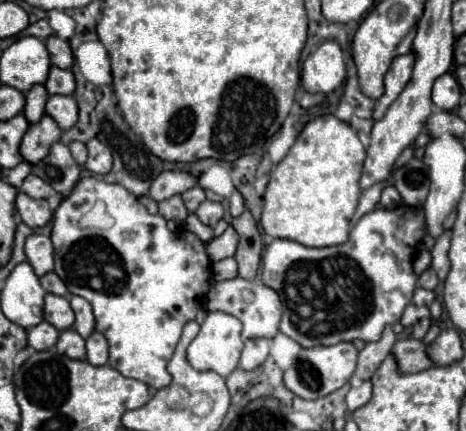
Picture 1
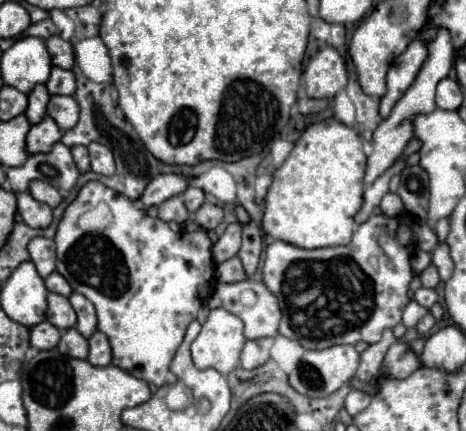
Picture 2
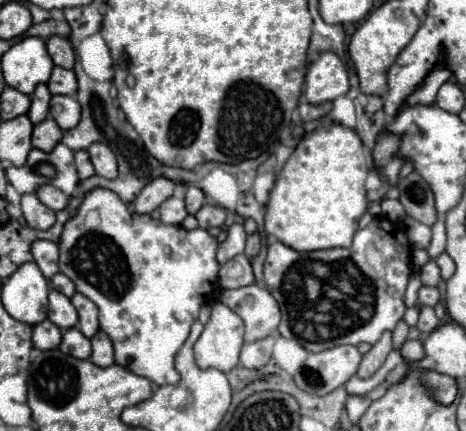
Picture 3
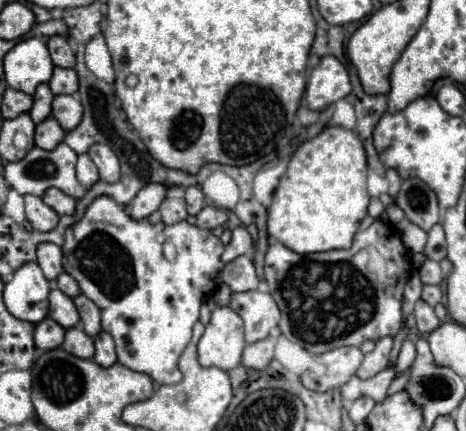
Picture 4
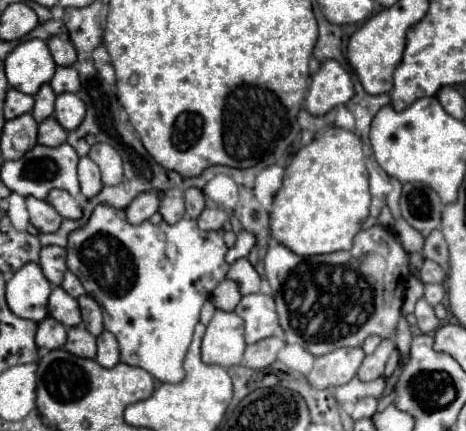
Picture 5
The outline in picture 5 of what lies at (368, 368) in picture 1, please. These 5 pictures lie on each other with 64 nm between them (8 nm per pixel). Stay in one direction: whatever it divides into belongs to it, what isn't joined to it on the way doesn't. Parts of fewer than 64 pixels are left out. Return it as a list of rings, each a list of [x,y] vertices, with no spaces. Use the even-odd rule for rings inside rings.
[[[382,340],[382,344],[376,348],[376,352],[364,358],[364,362],[358,370],[358,378],[364,382],[372,382],[372,380],[380,378],[384,374],[384,366],[386,366],[386,360],[392,354],[392,350],[394,350],[394,342]]]

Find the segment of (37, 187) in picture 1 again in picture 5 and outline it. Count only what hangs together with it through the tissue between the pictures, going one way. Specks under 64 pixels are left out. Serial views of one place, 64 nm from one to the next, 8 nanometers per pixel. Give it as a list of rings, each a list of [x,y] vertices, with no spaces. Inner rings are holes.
[[[52,190],[48,194],[48,202],[64,216],[64,218],[70,218],[70,220],[78,220],[82,218],[82,206],[76,198],[72,198],[68,192],[64,190]]]

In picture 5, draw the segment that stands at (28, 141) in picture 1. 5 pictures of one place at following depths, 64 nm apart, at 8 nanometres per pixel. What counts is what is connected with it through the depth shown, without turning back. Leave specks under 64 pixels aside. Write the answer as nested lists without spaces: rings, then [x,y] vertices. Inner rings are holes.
[[[48,118],[38,126],[38,142],[44,146],[60,146],[66,142],[66,136],[68,132],[54,118]]]

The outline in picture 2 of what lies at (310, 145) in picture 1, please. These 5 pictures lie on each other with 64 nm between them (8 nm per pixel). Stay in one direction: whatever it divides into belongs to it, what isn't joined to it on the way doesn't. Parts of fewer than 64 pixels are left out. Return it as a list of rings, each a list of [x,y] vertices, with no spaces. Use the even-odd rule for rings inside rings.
[[[334,118],[308,126],[286,162],[274,172],[274,182],[266,196],[266,210],[262,228],[268,236],[294,244],[298,248],[326,248],[326,246],[346,246],[352,240],[356,228],[354,216],[364,202],[364,172],[366,154],[362,150],[362,140],[358,132]]]

